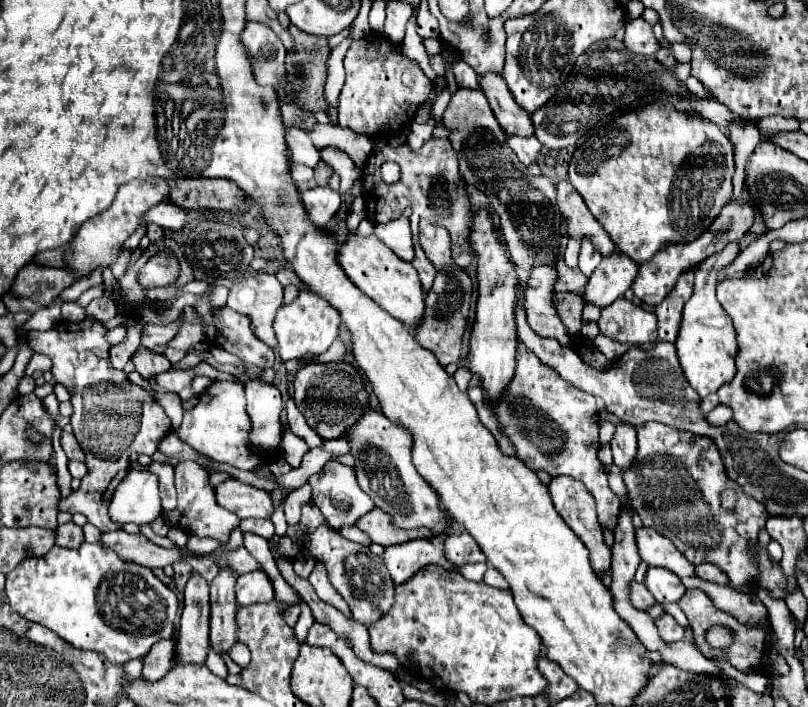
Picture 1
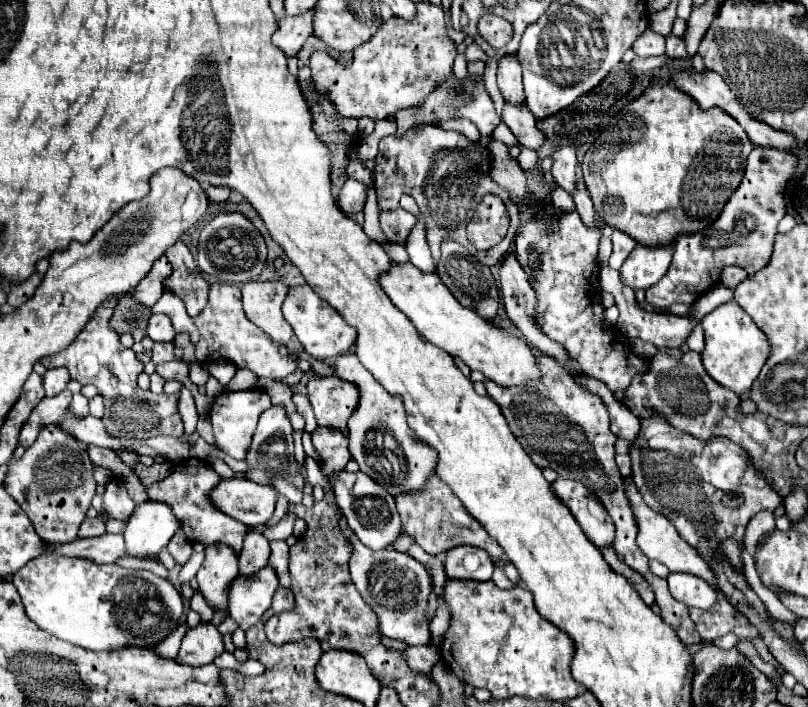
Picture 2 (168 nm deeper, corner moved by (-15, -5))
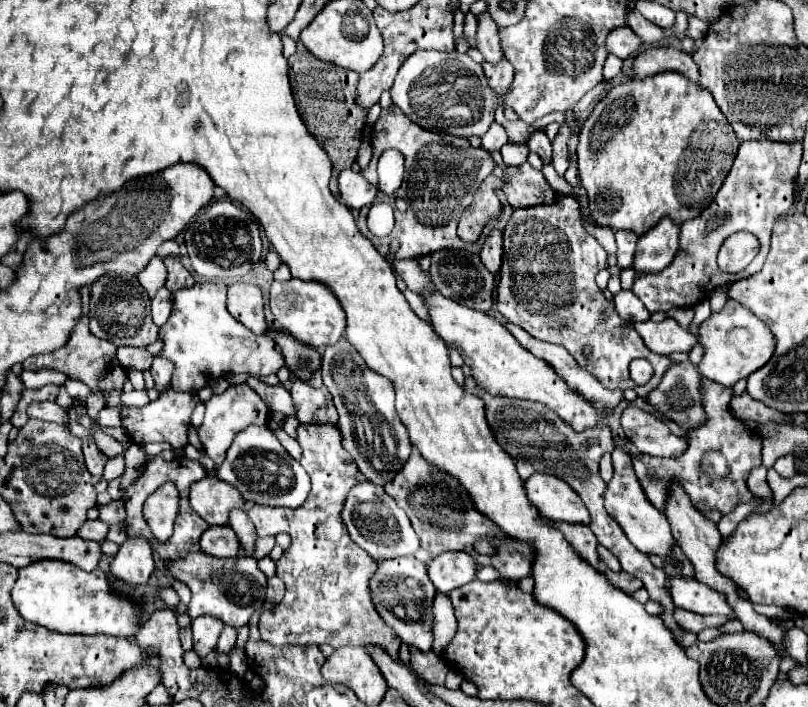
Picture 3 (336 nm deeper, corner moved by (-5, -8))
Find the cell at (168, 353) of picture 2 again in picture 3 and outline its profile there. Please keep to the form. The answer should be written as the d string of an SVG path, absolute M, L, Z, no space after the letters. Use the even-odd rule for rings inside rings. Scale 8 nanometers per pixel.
M114 272L100 276L90 286L90 330L94 336L102 340L110 340L114 344L130 344L138 348L146 348L156 342L158 326L154 326L150 316L150 298L148 292L140 286L136 276L118 276Z

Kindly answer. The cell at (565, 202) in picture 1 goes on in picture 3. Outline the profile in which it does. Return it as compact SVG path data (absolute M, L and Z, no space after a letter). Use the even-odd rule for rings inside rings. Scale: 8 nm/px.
M536 130L536 132L528 138L528 148L530 148L532 152L536 152L536 154L542 158L542 162L550 162L550 160L552 160L552 142L550 142L550 138L546 136L544 130Z

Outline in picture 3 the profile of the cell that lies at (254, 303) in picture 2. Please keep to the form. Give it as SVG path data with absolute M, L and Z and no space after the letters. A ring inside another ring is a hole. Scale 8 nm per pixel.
M230 284L228 286L228 312L250 328L254 334L264 334L268 328L264 318L264 300L258 286Z

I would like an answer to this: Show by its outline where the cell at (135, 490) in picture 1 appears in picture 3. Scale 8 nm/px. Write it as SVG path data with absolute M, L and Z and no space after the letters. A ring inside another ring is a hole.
M128 538L120 544L118 554L110 564L110 572L114 578L120 578L132 586L142 586L148 582L154 570L152 548L146 538Z

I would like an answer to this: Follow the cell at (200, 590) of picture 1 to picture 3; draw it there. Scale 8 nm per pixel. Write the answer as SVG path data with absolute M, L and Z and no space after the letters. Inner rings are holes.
M228 524L210 526L200 538L200 546L212 556L236 556L240 552L240 540Z

